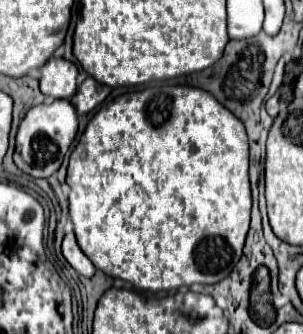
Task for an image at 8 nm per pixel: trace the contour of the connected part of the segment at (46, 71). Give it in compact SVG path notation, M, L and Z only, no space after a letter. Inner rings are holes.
M49 59L41 67L41 93L53 99L71 99L77 89L77 65L67 59Z

